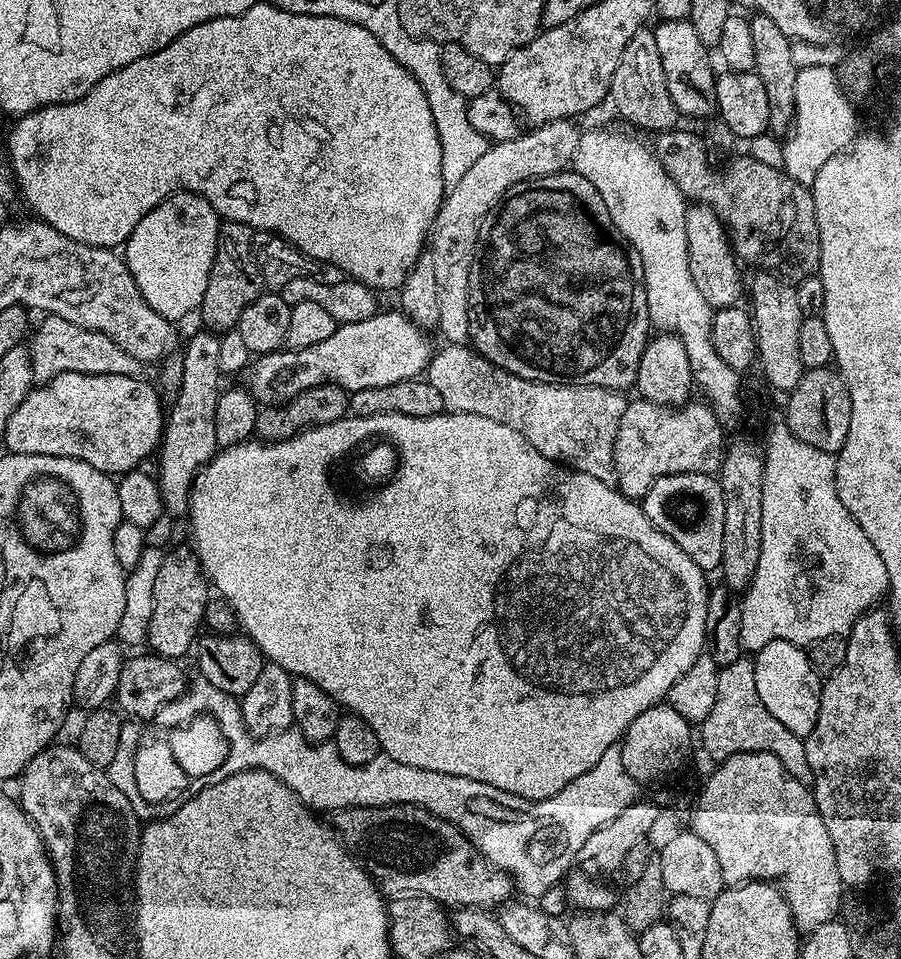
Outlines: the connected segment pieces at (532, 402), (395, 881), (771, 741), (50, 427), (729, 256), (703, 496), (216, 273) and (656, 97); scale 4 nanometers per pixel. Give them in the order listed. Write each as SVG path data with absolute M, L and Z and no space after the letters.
M445 343L443 347L433 351L432 360L426 369L426 379L430 386L438 389L447 411L494 418L494 422L502 422L502 426L518 430L518 434L522 434L522 438L526 438L526 442L530 442L530 446L534 446L534 450L546 458L582 474L590 474L590 478L598 478L607 484L615 481L614 442L618 434L618 422L622 422L622 414L628 405L623 391L585 384L543 384L537 380L518 378L518 374L502 370L468 344Z
M391 804L381 808L342 808L335 813L334 819L334 831L340 843L363 864L385 897L425 896L434 898L445 906L485 910L499 909L513 899L512 877L494 867L489 867L488 877L484 877L485 861L478 858L476 849L460 829L447 824L424 808L417 808L414 804Z
M741 658L720 668L718 698L714 698L710 714L706 714L703 724L699 725L698 740L704 743L705 750L716 762L739 752L769 752L778 758L778 762L782 762L782 766L786 766L786 770L790 770L790 774L794 774L794 778L798 778L798 782L811 785L812 771L806 758L804 741L790 734L790 730L786 730L786 726L782 726L782 722L778 722L766 706L762 706L762 698L758 698L758 690L754 686L751 659Z
M63 372L53 380L45 380L33 387L26 398L10 414L2 440L9 453L17 452L27 456L57 456L84 460L94 470L109 474L123 474L139 469L148 455L161 447L166 423L166 404L160 401L156 388L139 375L126 374L82 374Z
M695 202L688 204L686 210L686 250L690 258L690 278L702 293L702 298L712 309L735 308L741 303L740 295L745 295L746 280L740 277L738 258L733 251L732 242L718 214L710 206Z
M679 472L658 478L658 482L654 482L654 486L650 486L645 494L642 507L652 525L678 542L678 546L690 554L697 566L705 570L719 569L722 562L722 526L726 519L726 502L722 502L722 486L715 475L706 472Z
M224 220L218 230L218 246L214 266L210 270L210 282L206 282L206 294L198 309L204 319L203 327L217 334L235 329L242 318L242 310L250 306L265 291L264 276L256 264L256 253L252 247L253 229L242 222Z
M645 26L626 42L622 58L618 58L618 70L614 70L610 104L624 120L629 120L636 128L645 128L651 134L659 134L677 127L678 113L666 90L666 74L662 70L662 57L658 55L658 42L655 31Z

